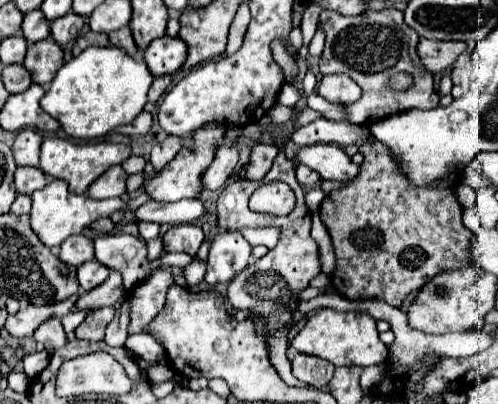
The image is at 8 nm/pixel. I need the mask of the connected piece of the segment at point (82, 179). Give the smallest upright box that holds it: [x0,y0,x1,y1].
[40,137,132,193]

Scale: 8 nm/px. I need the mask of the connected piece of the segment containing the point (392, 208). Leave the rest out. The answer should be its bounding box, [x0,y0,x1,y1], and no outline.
[320,141,474,307]

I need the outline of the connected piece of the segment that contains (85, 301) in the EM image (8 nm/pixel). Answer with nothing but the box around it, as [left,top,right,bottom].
[76,269,124,309]

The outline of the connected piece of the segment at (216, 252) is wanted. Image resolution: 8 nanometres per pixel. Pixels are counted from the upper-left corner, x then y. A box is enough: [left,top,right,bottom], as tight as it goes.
[204,231,252,285]

